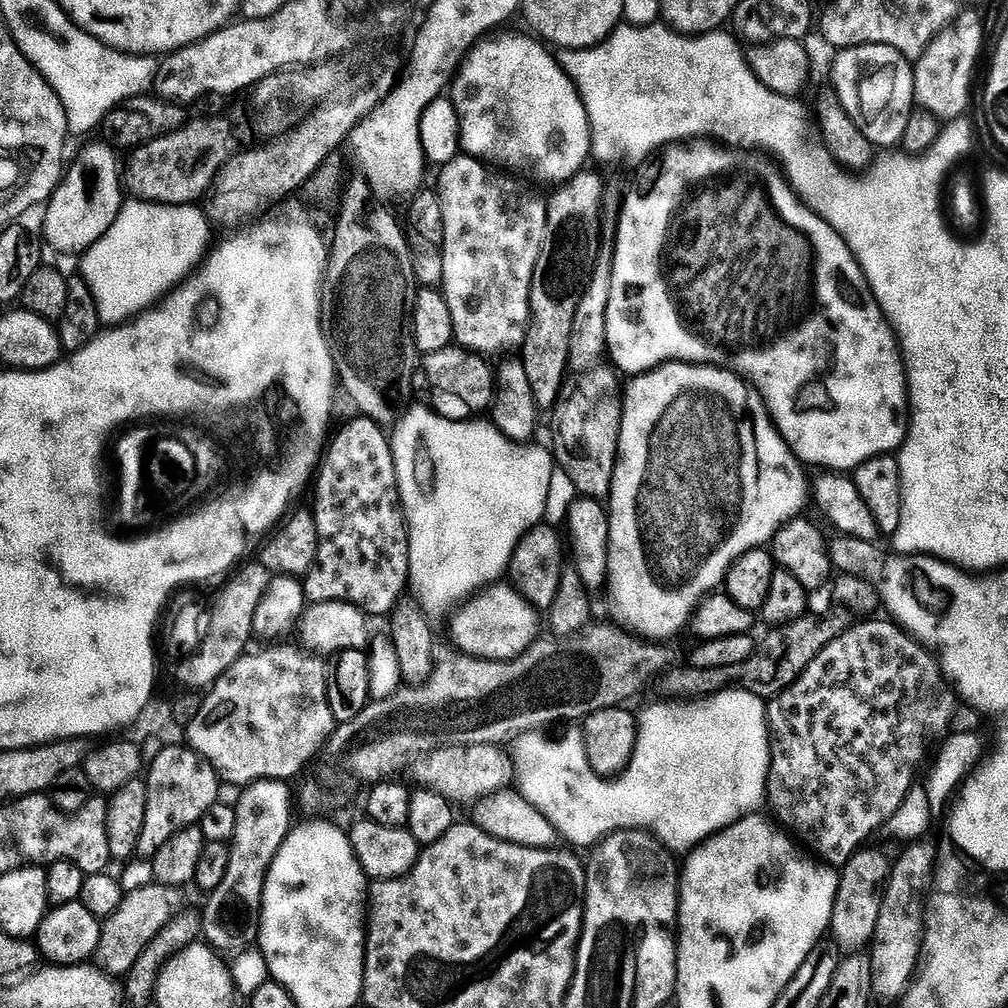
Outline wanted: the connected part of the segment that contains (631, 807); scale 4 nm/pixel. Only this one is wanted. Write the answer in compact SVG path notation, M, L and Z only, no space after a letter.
M729 688L726 692L719 692L717 696L710 696L703 702L693 703L691 706L664 706L668 708L652 708L643 717L638 720L638 764L640 760L640 792L625 778L608 779L598 775L595 770L588 764L588 755L586 754L586 746L584 744L584 733L579 727L572 728L565 734L561 740L547 740L543 736L543 731L526 732L519 735L516 744L516 764L514 760L514 780L517 780L518 791L520 795L525 796L531 804L549 822L556 827L557 833L561 837L568 839L569 845L575 846L577 849L588 848L600 843L606 836L611 836L613 832L623 832L625 828L641 828L652 833L664 846L670 850L676 848L685 848L691 850L698 844L704 843L710 836L715 836L724 828L729 828L731 824L737 820L755 813L759 804L763 805L766 800L768 791L768 767L772 765L772 749L770 747L770 737L768 734L768 713L766 704L761 697L750 694L741 688Z

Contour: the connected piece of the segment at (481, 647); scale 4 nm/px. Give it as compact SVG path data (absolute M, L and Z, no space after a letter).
M497 583L474 596L456 620L456 644L466 656L486 660L514 660L542 636L541 613L507 583Z

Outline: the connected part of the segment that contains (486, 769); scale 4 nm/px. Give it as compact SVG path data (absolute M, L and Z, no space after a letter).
M450 745L436 746L427 753L425 760L416 764L417 785L431 792L441 792L447 800L475 802L483 796L501 791L510 780L510 764L500 753L497 745Z

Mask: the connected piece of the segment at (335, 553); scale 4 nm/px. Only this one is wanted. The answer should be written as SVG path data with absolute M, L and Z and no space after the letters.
M355 418L336 437L331 437L314 476L316 488L316 525L318 526L318 554L316 564L303 577L304 599L312 604L342 602L353 604L369 617L387 617L405 595L409 587L408 521L400 503L400 487L389 433L374 420Z

